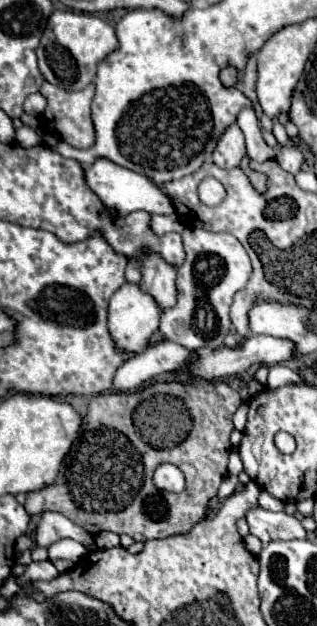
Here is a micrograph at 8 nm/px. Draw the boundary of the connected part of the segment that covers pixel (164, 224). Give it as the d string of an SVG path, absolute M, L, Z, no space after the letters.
M152 215L152 229L156 235L166 235L170 231L182 233L182 223L178 215Z

